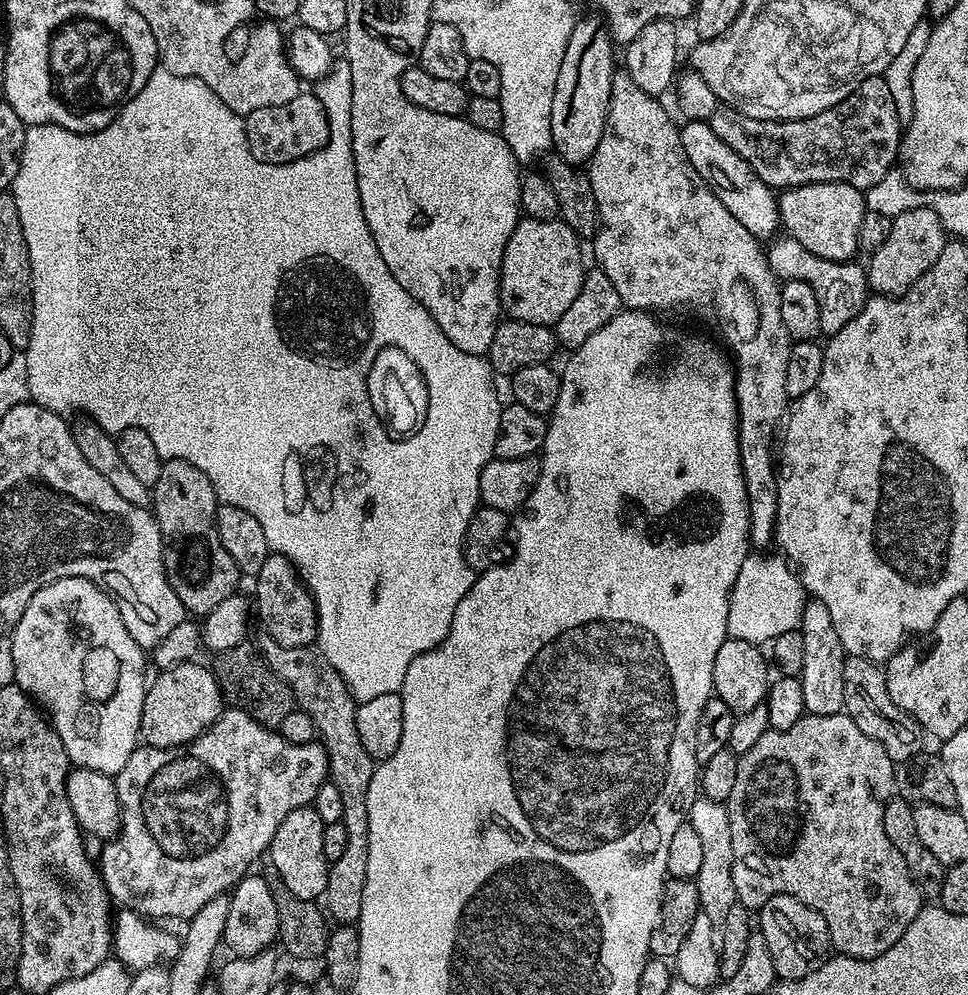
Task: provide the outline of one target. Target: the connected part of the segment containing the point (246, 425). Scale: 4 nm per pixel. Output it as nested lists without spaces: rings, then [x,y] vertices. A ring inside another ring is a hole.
[[[333,59],[327,72],[315,81],[314,94],[322,102],[326,110],[328,119],[328,141],[325,142],[314,154],[298,158],[294,162],[284,164],[264,163],[254,158],[250,154],[248,143],[245,140],[244,116],[235,113],[234,110],[227,108],[226,103],[222,102],[218,95],[202,81],[196,77],[178,77],[177,74],[168,73],[165,68],[157,67],[155,72],[150,74],[146,86],[134,94],[124,103],[123,108],[115,118],[106,126],[97,132],[75,132],[66,130],[57,124],[34,124],[25,131],[24,149],[20,155],[20,169],[16,175],[16,180],[10,189],[12,196],[16,199],[18,206],[18,218],[22,222],[22,234],[26,238],[28,247],[28,257],[32,267],[32,337],[28,347],[24,352],[26,358],[26,370],[29,374],[29,397],[31,403],[41,404],[44,408],[49,408],[52,412],[69,414],[77,408],[80,414],[95,420],[99,428],[104,432],[119,434],[127,428],[141,428],[150,434],[150,439],[154,441],[154,446],[158,450],[161,460],[185,460],[190,462],[190,466],[198,466],[206,478],[216,487],[216,499],[220,504],[229,504],[238,506],[238,510],[246,510],[246,514],[254,514],[254,519],[262,526],[263,533],[266,534],[266,542],[269,549],[278,555],[284,555],[289,562],[296,568],[297,577],[303,581],[309,594],[313,598],[317,614],[317,634],[315,643],[318,645],[318,651],[323,656],[324,661],[348,683],[348,689],[352,691],[352,697],[358,702],[369,700],[381,694],[390,694],[399,692],[402,682],[406,678],[406,670],[418,654],[428,652],[431,648],[440,647],[440,643],[446,638],[450,630],[450,622],[454,618],[454,610],[462,598],[472,589],[472,583],[477,578],[477,573],[473,572],[470,565],[464,557],[464,539],[466,538],[466,526],[470,526],[470,518],[474,518],[476,509],[481,507],[480,498],[480,479],[482,470],[494,458],[496,451],[496,439],[498,438],[498,422],[500,421],[500,410],[502,400],[496,397],[496,384],[491,364],[488,363],[484,356],[475,356],[466,354],[466,350],[458,350],[446,334],[434,322],[434,318],[424,307],[418,303],[413,296],[406,294],[402,290],[402,285],[394,274],[382,262],[382,254],[378,254],[378,246],[374,246],[374,234],[370,234],[370,226],[366,226],[366,214],[362,214],[362,202],[358,194],[358,178],[356,177],[356,167],[354,166],[354,154],[352,153],[352,135],[350,134],[350,94],[352,93],[352,65],[346,59]],[[400,344],[404,350],[408,350],[420,364],[422,370],[426,372],[424,380],[424,394],[426,394],[426,404],[424,404],[424,414],[420,424],[410,430],[410,432],[394,432],[386,426],[382,414],[374,406],[372,392],[370,392],[370,376],[374,370],[376,360],[386,352],[390,346]]]

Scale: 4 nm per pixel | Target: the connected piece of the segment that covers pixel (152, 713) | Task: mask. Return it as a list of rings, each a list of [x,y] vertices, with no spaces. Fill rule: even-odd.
[[[185,662],[165,668],[159,673],[156,681],[147,685],[144,694],[144,705],[142,706],[142,722],[140,723],[140,740],[150,748],[173,748],[179,744],[190,742],[202,735],[207,728],[220,716],[222,711],[222,697],[220,687],[215,676],[207,667],[204,668],[200,662]]]

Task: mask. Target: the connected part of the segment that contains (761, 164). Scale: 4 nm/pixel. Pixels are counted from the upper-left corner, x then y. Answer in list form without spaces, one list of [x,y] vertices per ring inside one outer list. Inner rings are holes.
[[[883,76],[866,78],[842,102],[830,106],[830,110],[822,110],[822,114],[814,114],[801,120],[759,120],[742,114],[731,106],[718,106],[714,114],[707,120],[708,124],[766,182],[773,190],[797,188],[803,184],[821,184],[822,182],[842,182],[855,188],[866,190],[874,186],[874,182],[882,182],[886,174],[893,171],[900,154],[902,139],[902,121],[898,118],[898,110],[894,110],[894,98],[890,94],[890,86],[886,86]]]

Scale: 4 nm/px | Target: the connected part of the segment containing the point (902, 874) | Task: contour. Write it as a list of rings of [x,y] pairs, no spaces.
[[[841,710],[834,714],[818,714],[817,716],[805,715],[790,730],[770,730],[750,746],[738,759],[738,779],[734,782],[734,790],[726,802],[730,814],[730,842],[734,842],[734,890],[739,903],[749,910],[758,910],[770,898],[778,894],[786,894],[806,902],[822,918],[828,927],[828,933],[832,939],[831,947],[839,955],[852,956],[856,960],[873,960],[881,956],[902,934],[906,934],[906,926],[918,918],[922,907],[922,897],[918,886],[912,881],[910,870],[906,870],[906,862],[902,862],[902,854],[894,850],[894,842],[886,838],[886,830],[882,826],[882,814],[884,813],[884,801],[891,800],[894,795],[896,783],[896,769],[894,761],[886,754],[877,740],[870,738],[870,734],[862,734],[858,730],[858,722],[848,717],[848,713]]]

